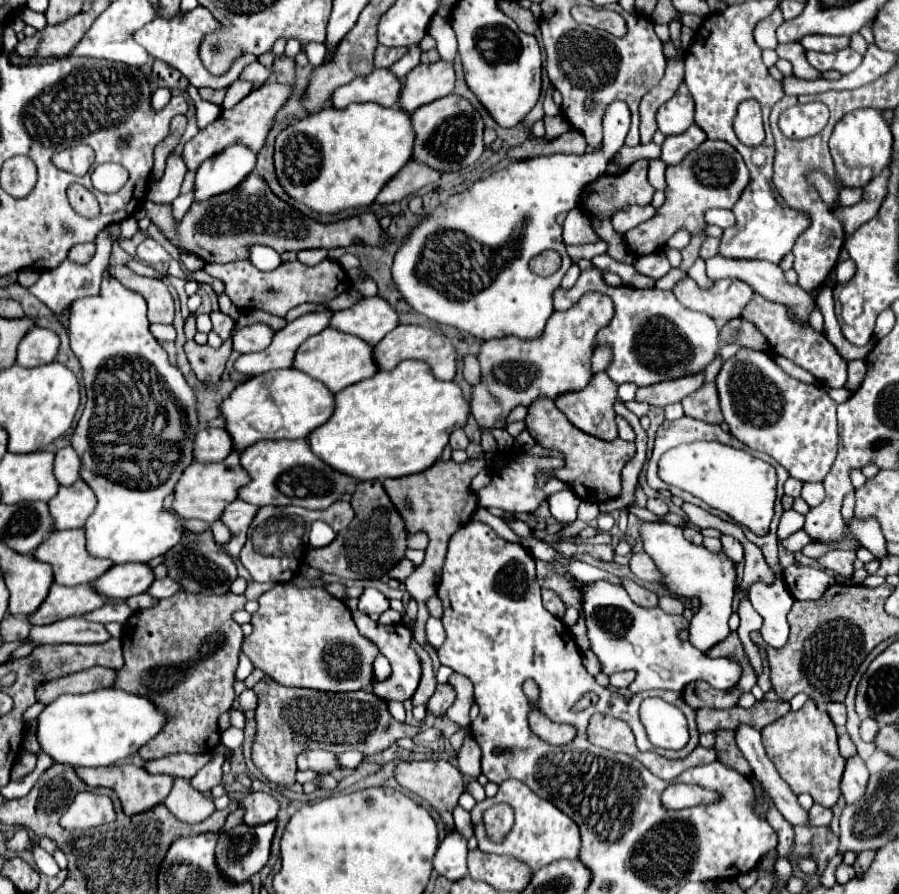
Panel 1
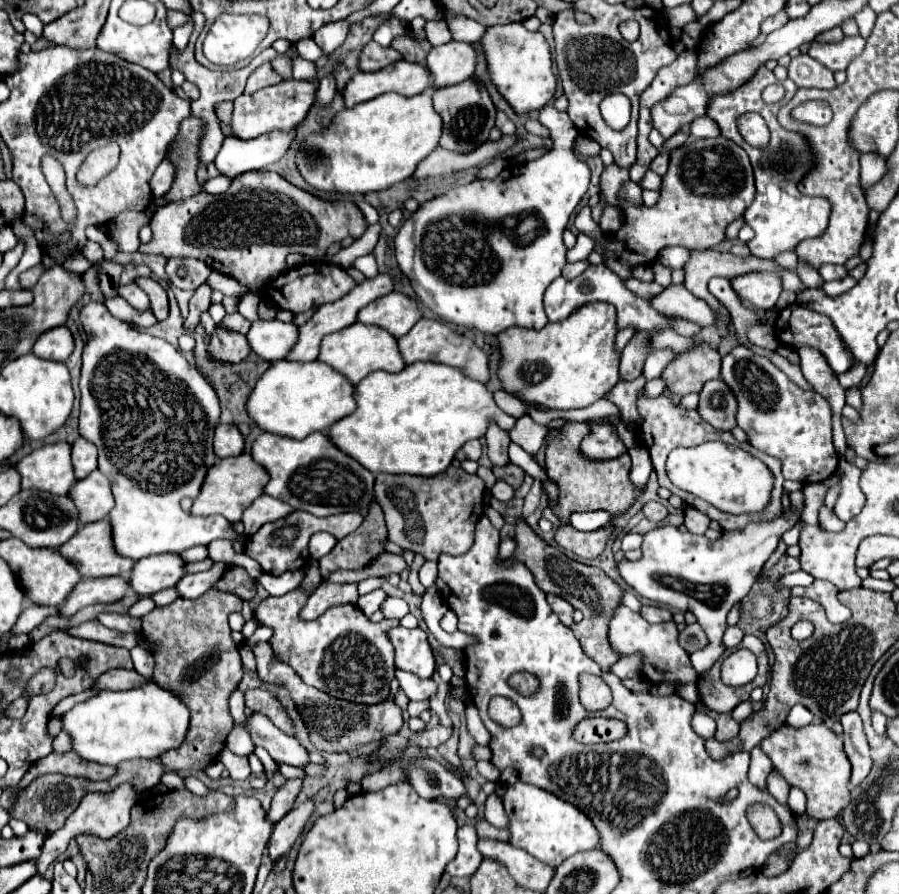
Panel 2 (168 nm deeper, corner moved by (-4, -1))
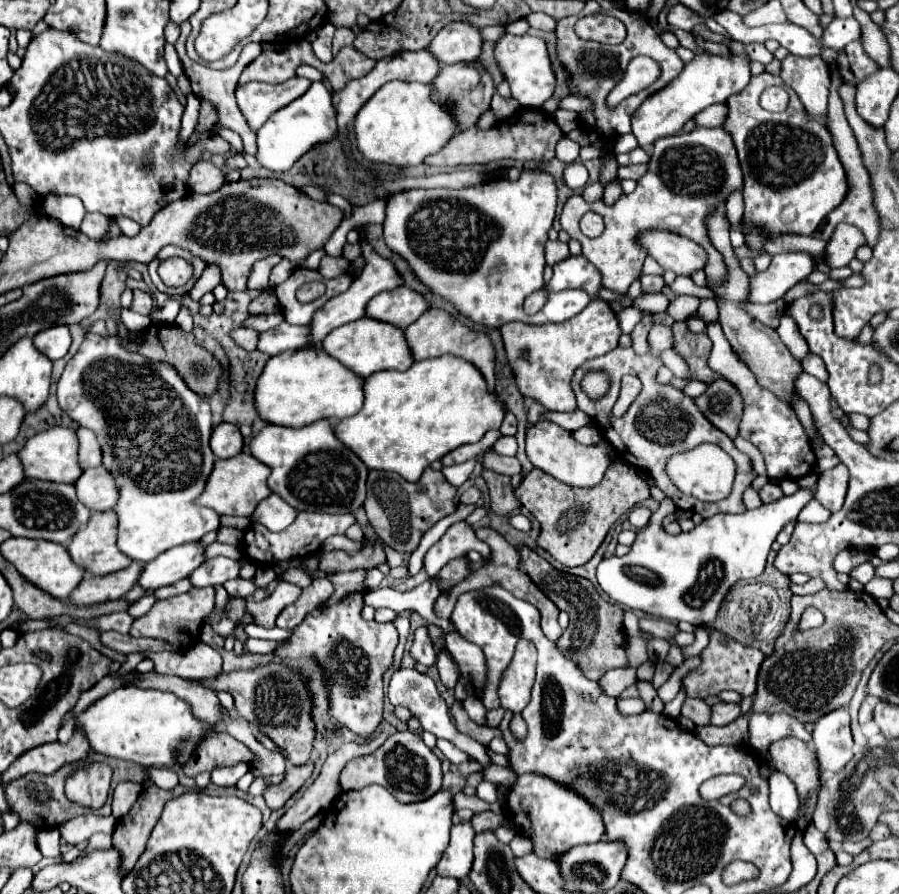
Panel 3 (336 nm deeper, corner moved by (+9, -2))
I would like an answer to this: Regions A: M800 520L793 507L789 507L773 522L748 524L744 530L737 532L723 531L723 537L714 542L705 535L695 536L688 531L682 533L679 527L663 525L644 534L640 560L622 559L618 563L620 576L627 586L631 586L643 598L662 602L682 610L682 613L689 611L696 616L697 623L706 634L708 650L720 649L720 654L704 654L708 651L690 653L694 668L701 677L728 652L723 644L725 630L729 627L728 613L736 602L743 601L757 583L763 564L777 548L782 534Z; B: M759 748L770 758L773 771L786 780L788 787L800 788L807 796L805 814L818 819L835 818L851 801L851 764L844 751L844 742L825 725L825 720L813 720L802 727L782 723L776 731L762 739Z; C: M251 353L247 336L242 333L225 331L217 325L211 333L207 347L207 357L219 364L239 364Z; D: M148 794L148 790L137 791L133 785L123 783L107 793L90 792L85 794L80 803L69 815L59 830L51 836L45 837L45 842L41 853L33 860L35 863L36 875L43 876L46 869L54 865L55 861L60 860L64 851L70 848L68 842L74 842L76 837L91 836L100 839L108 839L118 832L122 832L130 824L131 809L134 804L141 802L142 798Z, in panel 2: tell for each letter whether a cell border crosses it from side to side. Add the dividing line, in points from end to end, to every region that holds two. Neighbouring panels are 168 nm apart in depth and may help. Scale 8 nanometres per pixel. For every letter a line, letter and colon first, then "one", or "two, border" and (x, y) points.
A: one
B: one
C: one
D: one

